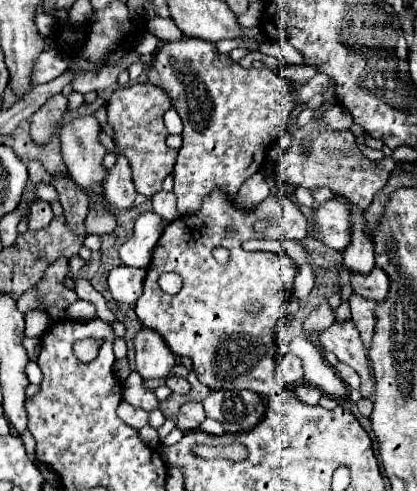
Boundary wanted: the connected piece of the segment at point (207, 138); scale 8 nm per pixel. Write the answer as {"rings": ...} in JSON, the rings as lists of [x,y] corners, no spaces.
{"rings":[[[182,37],[178,41],[160,43],[160,47],[152,55],[148,83],[162,87],[170,95],[172,105],[180,113],[184,123],[184,143],[178,151],[178,161],[172,173],[174,195],[178,197],[178,211],[182,217],[198,213],[204,197],[210,195],[210,191],[214,189],[220,189],[226,197],[234,199],[240,185],[260,169],[266,157],[266,149],[274,143],[274,139],[278,139],[284,133],[284,123],[288,121],[290,113],[298,107],[298,103],[306,103],[314,95],[322,95],[330,89],[328,75],[318,73],[298,91],[290,91],[290,83],[272,69],[244,69],[238,63],[234,63],[228,55],[220,55],[216,43],[194,37]]]}

